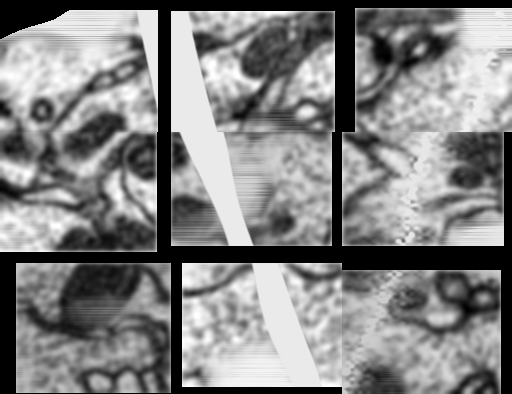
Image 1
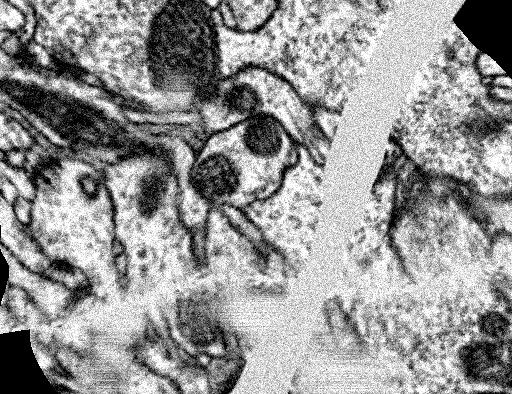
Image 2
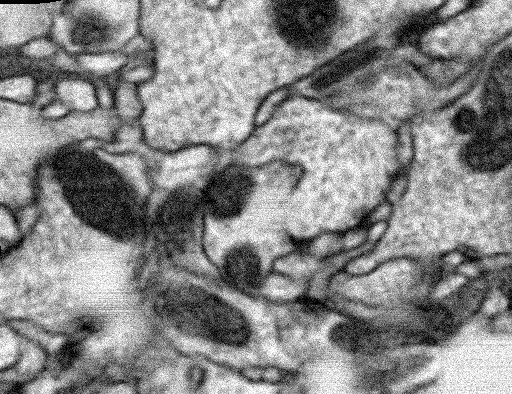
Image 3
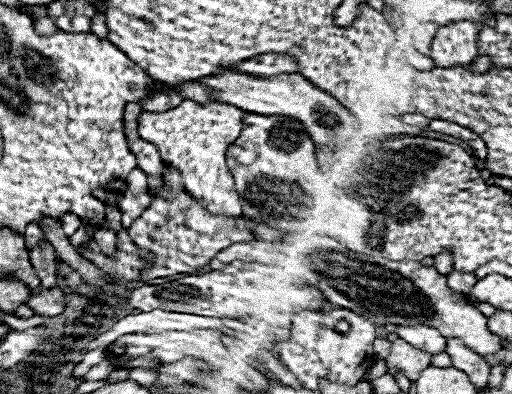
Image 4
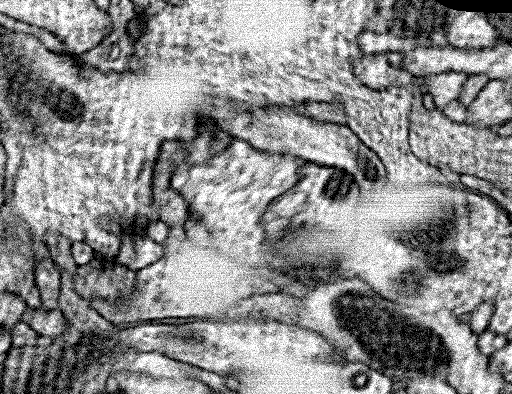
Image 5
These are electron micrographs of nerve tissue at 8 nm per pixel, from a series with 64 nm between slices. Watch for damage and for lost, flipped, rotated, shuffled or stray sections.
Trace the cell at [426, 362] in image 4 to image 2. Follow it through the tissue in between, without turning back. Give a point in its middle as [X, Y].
[8, 134]

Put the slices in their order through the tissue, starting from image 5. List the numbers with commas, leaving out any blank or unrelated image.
5, 4, 2, 1, 3

